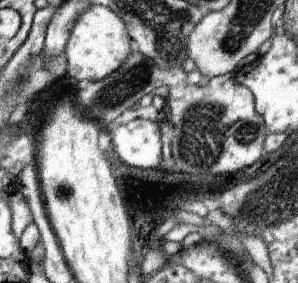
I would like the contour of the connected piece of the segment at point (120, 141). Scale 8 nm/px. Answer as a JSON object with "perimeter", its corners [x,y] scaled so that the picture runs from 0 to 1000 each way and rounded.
{"perimeter":[[[446,420],[426,438],[376,445],[372,509],[396,558],[456,594],[523,594],[544,565],[537,431]]]}

